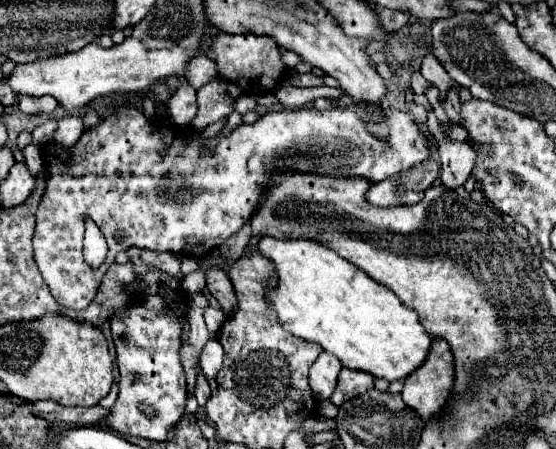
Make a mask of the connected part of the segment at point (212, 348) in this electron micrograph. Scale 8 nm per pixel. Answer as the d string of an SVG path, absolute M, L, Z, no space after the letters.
M208 340L208 344L202 350L202 356L200 356L202 372L208 378L214 378L220 372L220 368L222 368L222 360L224 360L222 344L218 340Z

